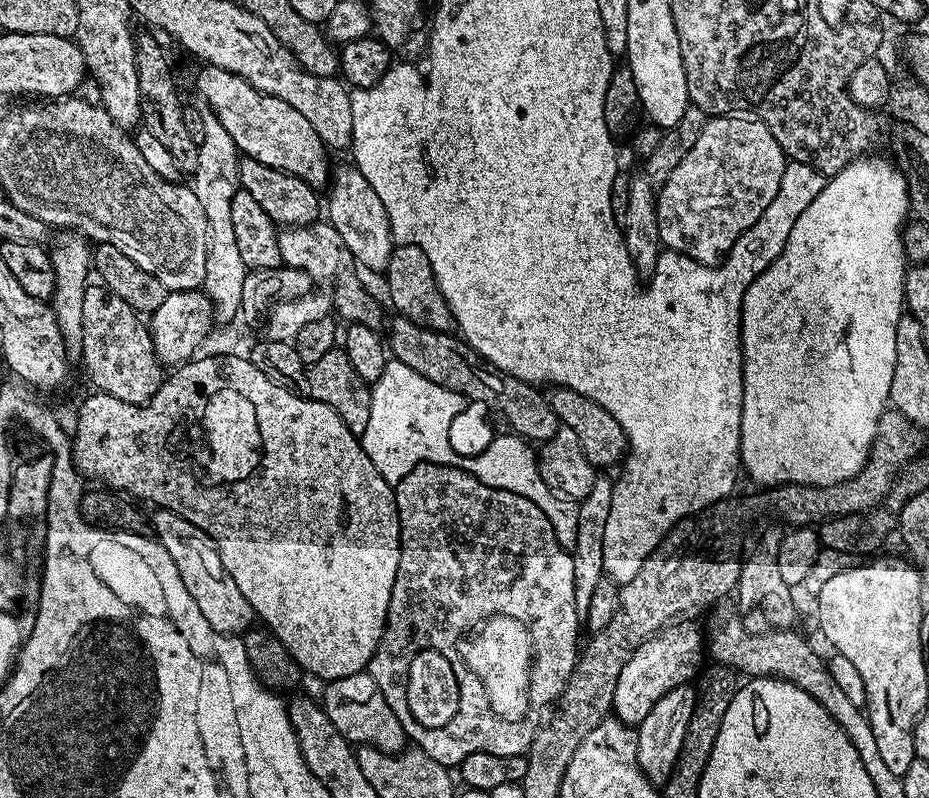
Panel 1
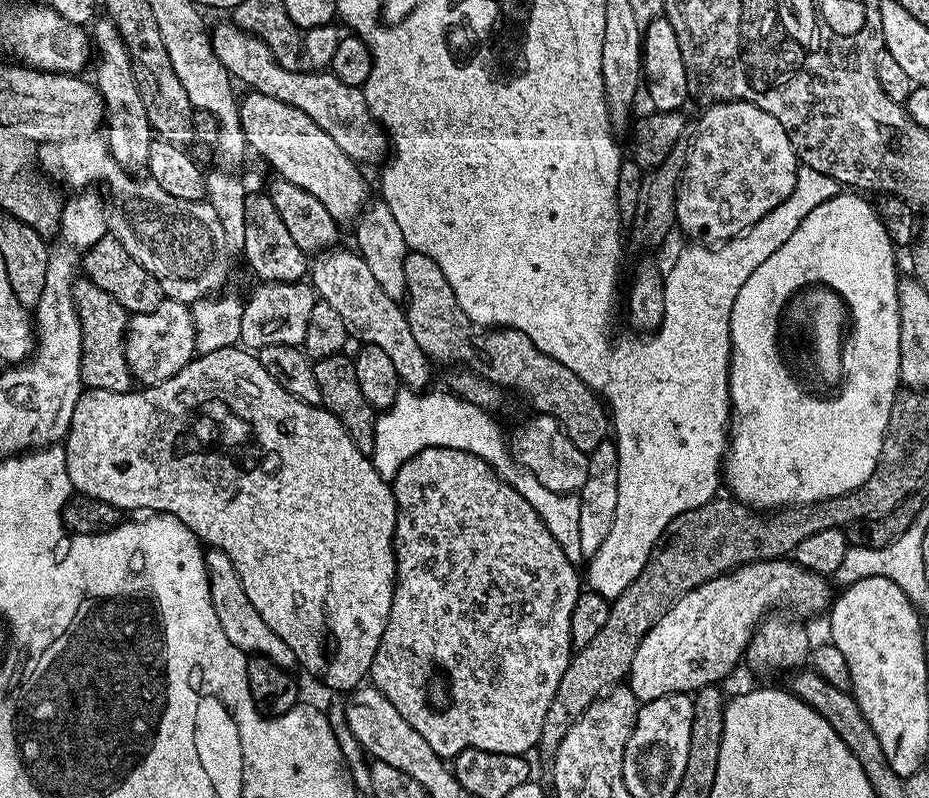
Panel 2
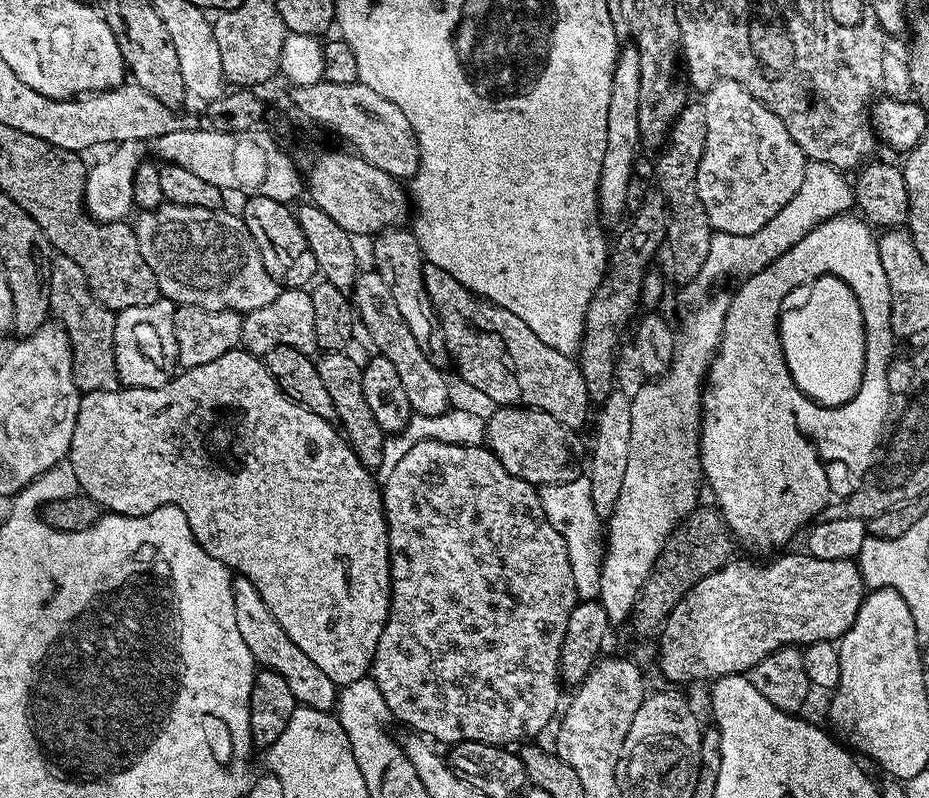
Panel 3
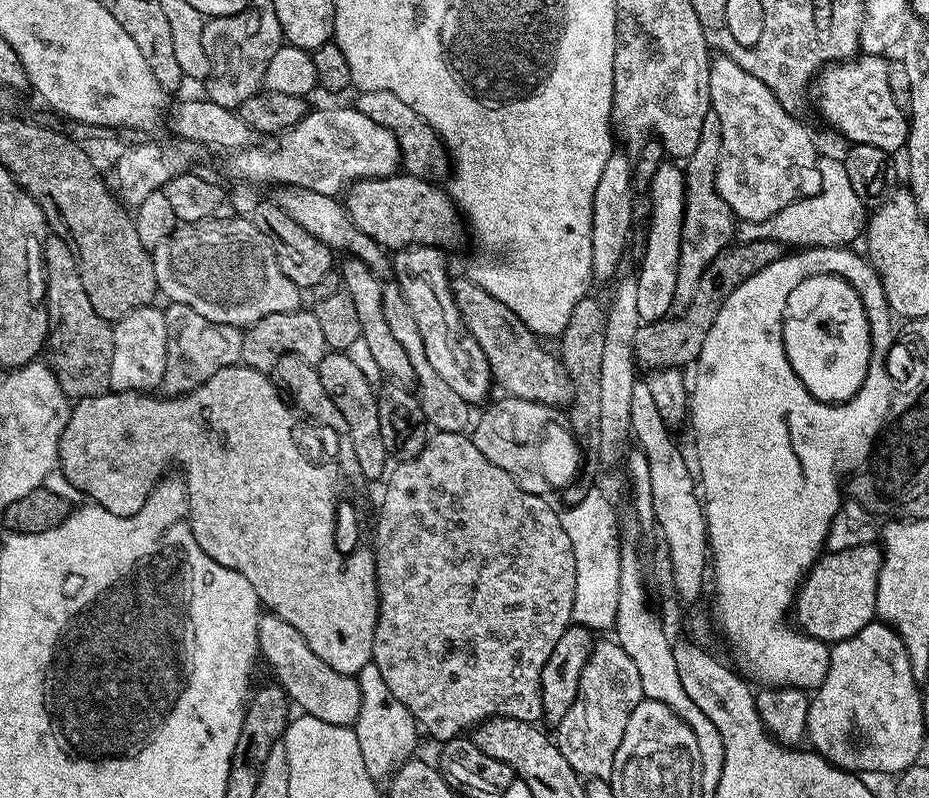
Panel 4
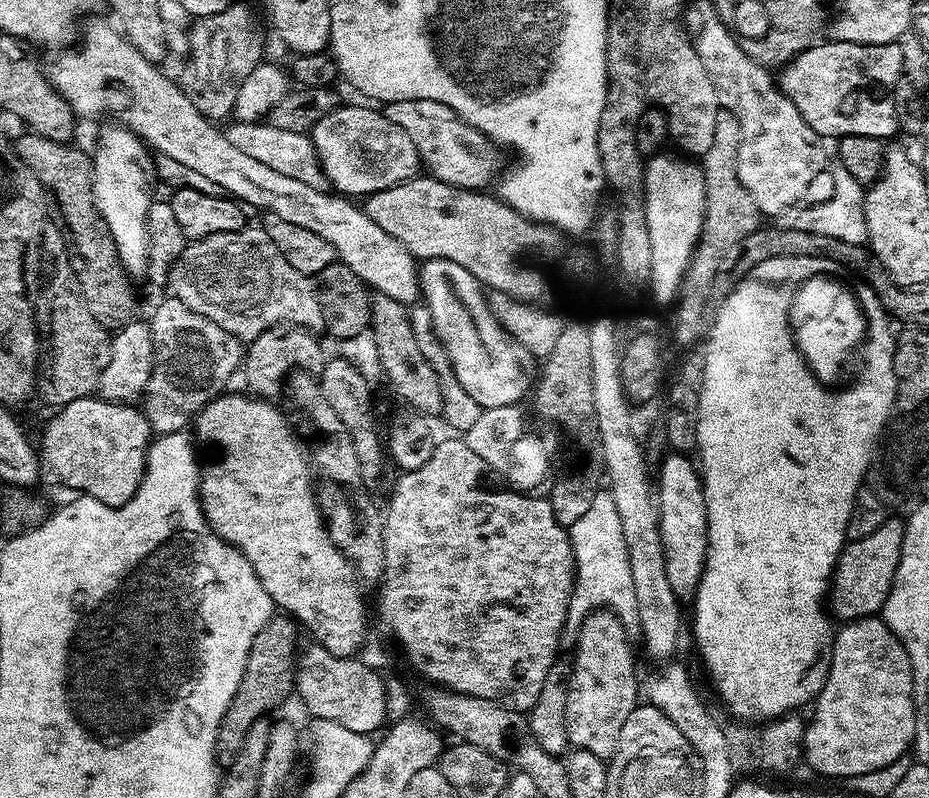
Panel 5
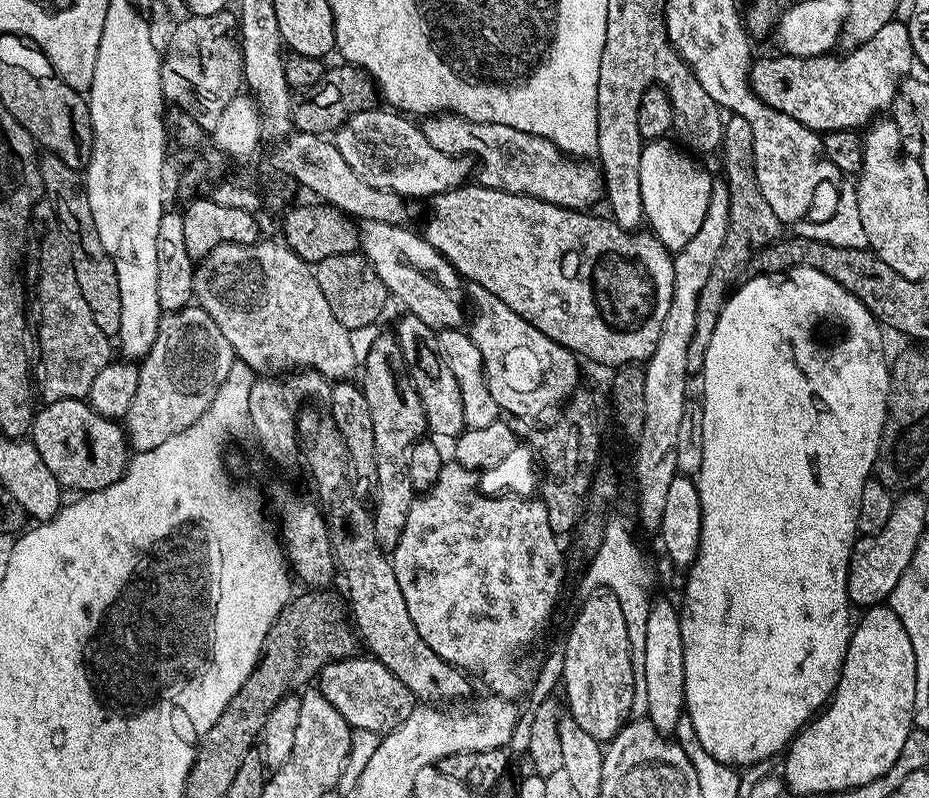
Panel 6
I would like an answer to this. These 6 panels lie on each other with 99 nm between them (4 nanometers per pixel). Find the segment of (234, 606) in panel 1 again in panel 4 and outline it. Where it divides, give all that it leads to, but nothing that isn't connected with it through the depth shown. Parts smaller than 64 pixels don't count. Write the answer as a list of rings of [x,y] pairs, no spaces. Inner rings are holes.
[[[271,614],[261,615],[256,646],[262,660],[272,667],[272,672],[276,675],[273,676],[275,683],[283,688],[295,707],[297,704],[301,708],[299,711],[303,715],[322,718],[322,722],[331,724],[352,726],[356,723],[359,704],[362,702],[357,677],[338,674],[338,670],[326,666],[326,662],[322,662],[322,658],[310,650],[306,638],[302,638],[302,634],[298,634],[290,622],[279,620]]]

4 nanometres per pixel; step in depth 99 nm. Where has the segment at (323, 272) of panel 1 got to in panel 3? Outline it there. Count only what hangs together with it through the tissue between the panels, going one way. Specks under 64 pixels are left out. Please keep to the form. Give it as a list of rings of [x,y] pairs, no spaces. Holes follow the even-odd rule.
[[[375,270],[361,271],[356,277],[356,287],[351,289],[350,299],[354,305],[355,315],[364,323],[368,336],[379,355],[390,358],[390,363],[398,369],[402,378],[402,387],[406,389],[406,398],[410,398],[410,406],[417,416],[437,416],[449,411],[448,384],[444,381],[441,369],[433,364],[418,342],[410,336],[410,326],[398,314],[398,306],[390,295],[390,286],[382,282],[382,274]]]

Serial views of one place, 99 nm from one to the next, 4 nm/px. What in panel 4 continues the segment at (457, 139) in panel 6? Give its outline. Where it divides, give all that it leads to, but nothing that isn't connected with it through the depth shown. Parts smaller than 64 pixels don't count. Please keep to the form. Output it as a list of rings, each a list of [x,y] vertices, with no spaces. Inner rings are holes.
[[[364,90],[359,95],[360,97],[354,101],[354,107],[366,114],[366,118],[394,134],[400,147],[400,163],[407,175],[433,182],[443,181],[449,175],[450,157],[444,143],[440,141],[440,135],[418,113],[410,110],[410,106],[406,106],[406,102],[398,98],[398,94],[386,90]]]

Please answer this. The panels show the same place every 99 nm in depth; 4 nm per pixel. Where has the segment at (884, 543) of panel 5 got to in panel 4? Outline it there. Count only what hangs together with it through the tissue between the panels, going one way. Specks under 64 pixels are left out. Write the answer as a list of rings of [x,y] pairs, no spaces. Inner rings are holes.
[[[879,543],[854,546],[854,550],[838,550],[821,555],[820,559],[812,565],[812,569],[808,571],[808,575],[801,580],[794,601],[794,620],[796,616],[795,623],[800,631],[831,646],[839,640],[854,638],[854,634],[858,634],[858,630],[873,623],[878,616],[876,591],[883,561],[884,553]]]

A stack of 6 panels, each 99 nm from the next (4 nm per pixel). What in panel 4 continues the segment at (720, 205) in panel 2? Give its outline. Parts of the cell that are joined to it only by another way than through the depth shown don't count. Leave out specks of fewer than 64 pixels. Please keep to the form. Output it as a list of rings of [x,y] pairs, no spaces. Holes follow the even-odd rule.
[[[717,55],[711,61],[708,69],[710,74],[710,98],[712,99],[711,111],[718,114],[720,123],[720,157],[716,170],[716,189],[718,194],[730,206],[732,215],[740,222],[765,220],[782,206],[801,195],[800,183],[807,172],[811,173],[816,167],[818,151],[812,136],[799,124],[793,113],[786,111],[774,98],[774,94],[754,74],[746,74],[738,62],[728,56]]]

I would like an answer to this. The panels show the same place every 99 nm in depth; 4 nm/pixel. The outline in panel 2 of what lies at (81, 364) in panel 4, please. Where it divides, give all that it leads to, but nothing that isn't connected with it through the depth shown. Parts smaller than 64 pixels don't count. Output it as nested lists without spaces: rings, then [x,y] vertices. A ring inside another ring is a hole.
[[[78,278],[72,287],[74,306],[78,310],[78,318],[82,326],[82,366],[80,367],[80,383],[85,389],[114,390],[130,392],[134,388],[134,377],[126,362],[124,349],[124,333],[128,331],[130,313],[124,309],[102,286],[94,286],[87,278]]]

